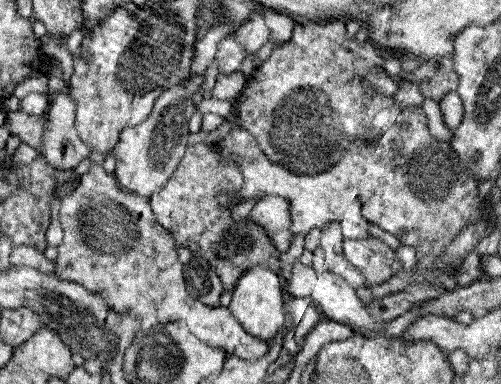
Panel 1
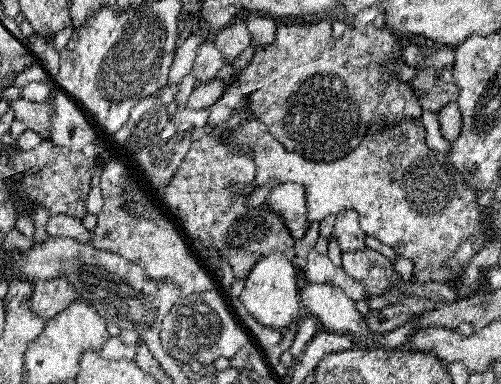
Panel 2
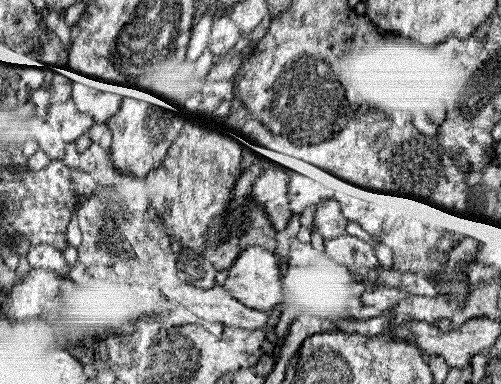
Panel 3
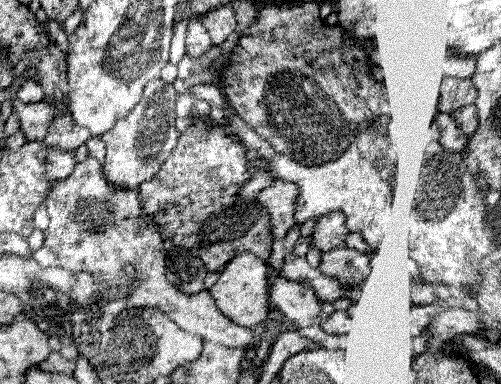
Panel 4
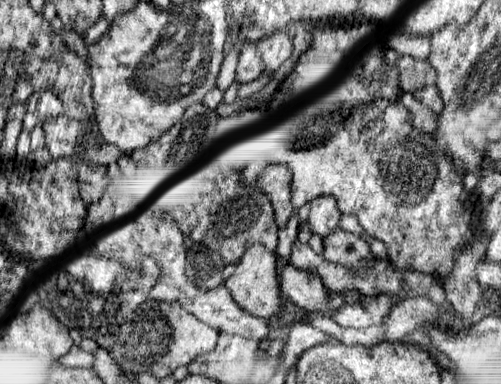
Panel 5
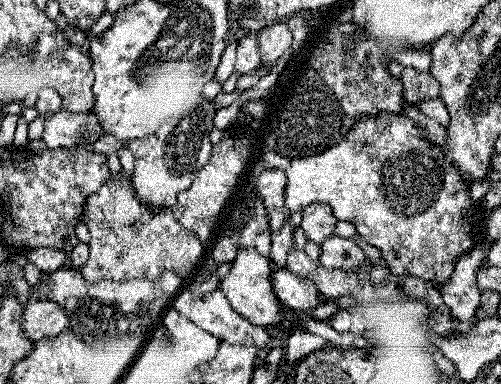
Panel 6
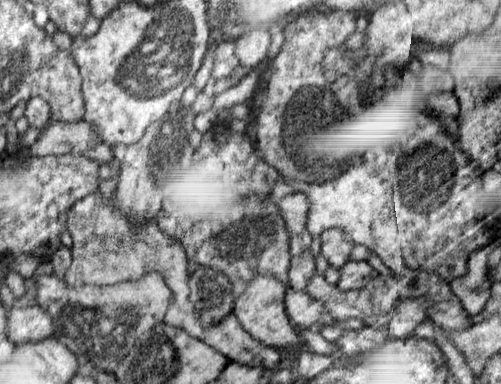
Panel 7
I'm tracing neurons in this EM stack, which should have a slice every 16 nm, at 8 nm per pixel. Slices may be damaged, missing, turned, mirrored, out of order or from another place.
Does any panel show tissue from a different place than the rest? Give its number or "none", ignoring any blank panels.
none

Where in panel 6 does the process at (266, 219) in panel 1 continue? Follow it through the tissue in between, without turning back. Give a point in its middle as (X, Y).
(271, 185)

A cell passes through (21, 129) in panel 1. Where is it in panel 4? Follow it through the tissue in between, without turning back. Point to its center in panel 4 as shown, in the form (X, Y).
(35, 118)

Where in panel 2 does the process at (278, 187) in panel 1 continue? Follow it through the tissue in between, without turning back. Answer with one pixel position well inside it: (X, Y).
(414, 200)

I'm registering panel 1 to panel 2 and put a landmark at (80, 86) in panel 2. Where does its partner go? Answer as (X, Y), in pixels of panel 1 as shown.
(98, 83)

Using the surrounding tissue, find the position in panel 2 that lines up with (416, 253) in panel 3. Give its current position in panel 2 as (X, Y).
(436, 262)

